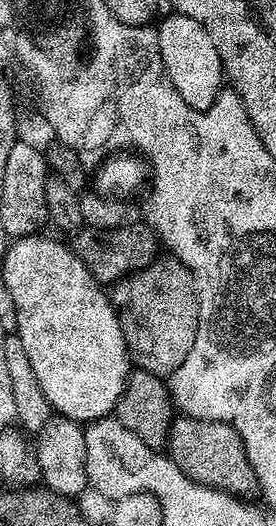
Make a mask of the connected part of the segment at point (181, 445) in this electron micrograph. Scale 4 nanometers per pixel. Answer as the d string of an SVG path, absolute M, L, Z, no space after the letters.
M184 415L174 416L169 428L167 456L175 463L175 467L179 467L179 471L183 471L183 475L187 475L187 479L203 483L212 489L221 489L225 493L233 494L234 497L248 498L250 496L248 493L258 488L257 476L247 459L247 451L243 447L241 437L227 423L204 421Z

